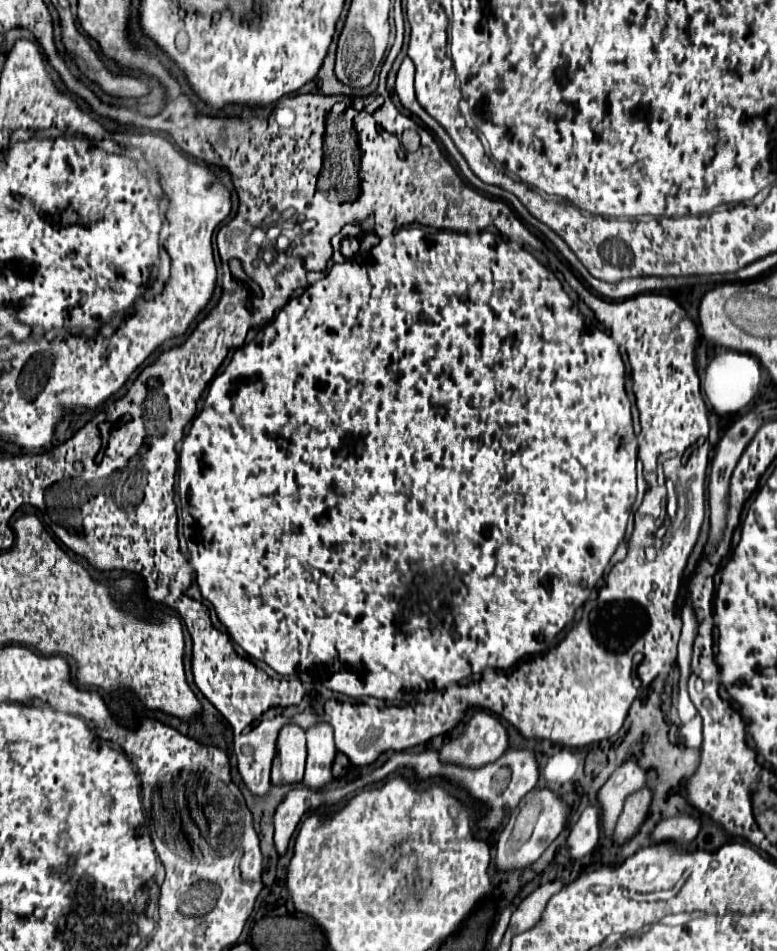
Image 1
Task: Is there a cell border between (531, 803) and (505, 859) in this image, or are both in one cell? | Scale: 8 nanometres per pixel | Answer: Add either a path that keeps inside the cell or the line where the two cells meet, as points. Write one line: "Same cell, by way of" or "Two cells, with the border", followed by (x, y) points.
Same cell, by way of (526, 834)

